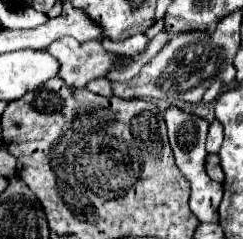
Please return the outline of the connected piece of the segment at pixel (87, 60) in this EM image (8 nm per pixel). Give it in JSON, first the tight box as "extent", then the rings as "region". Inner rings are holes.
{"extent":[46,38,138,88],"region":[[[60,38],[60,40],[54,40],[46,52],[50,56],[54,56],[60,64],[60,70],[58,70],[58,76],[72,88],[84,88],[86,82],[90,80],[96,80],[96,78],[106,78],[112,70],[122,70],[126,66],[130,66],[138,52],[136,54],[118,54],[118,52],[110,52],[102,46],[100,40],[88,40],[88,42],[76,42],[74,38]]]}

